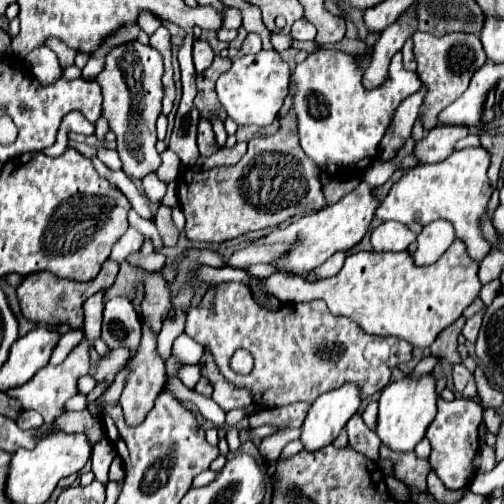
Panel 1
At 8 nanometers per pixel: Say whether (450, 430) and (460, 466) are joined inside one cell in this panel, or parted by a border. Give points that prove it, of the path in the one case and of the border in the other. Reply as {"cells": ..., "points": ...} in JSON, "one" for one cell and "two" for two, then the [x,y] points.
{"cells":"one","points":[[458,447]]}

